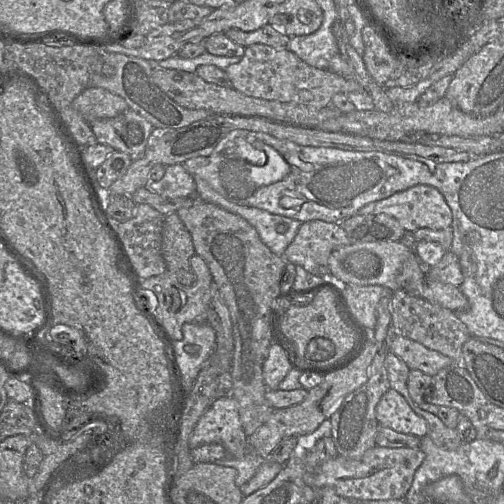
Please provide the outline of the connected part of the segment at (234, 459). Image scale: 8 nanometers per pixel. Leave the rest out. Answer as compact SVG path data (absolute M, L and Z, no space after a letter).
M223 396L216 399L201 416L189 439L190 449L211 443L220 444L227 451L227 456L216 461L216 464L237 470L236 484L238 487L247 483L265 462L265 458L252 453L251 447L247 444L247 435L240 419L238 402L233 396Z

